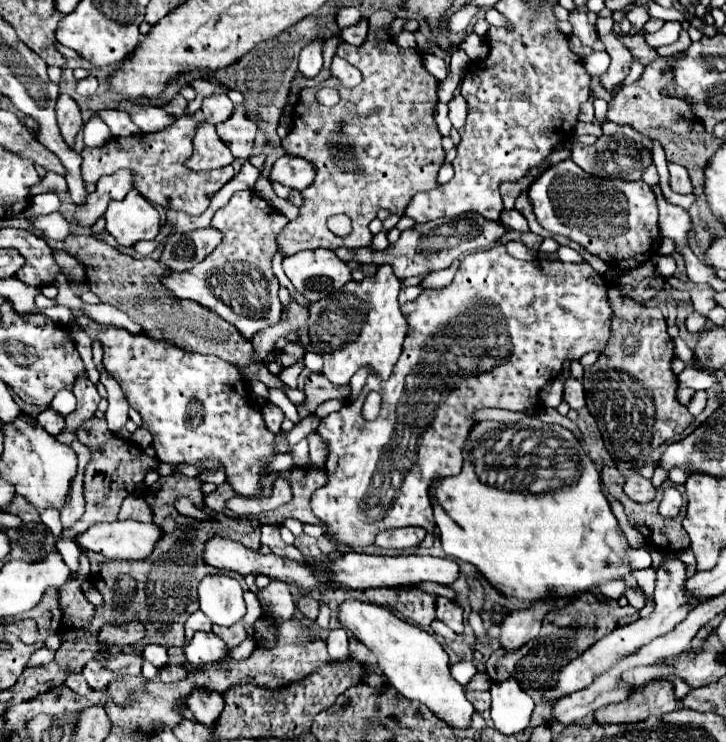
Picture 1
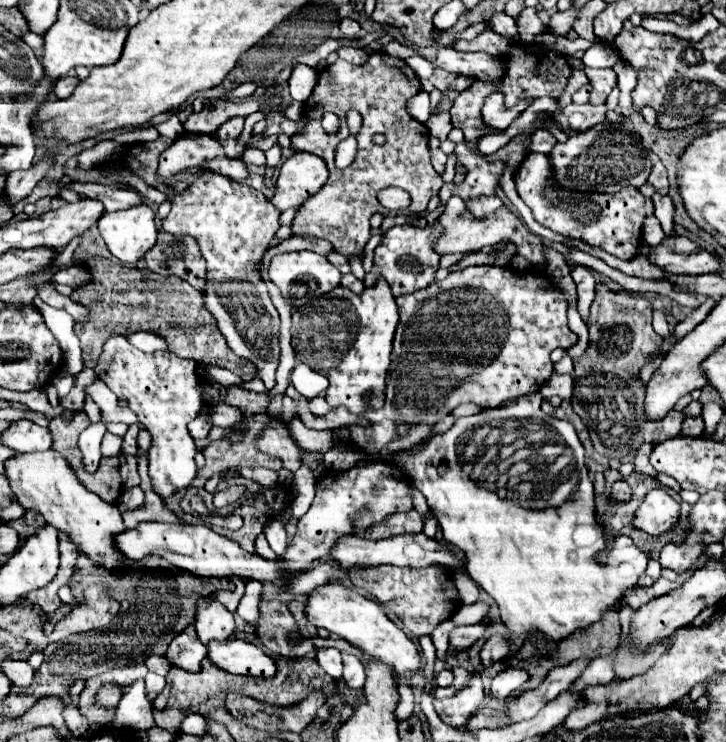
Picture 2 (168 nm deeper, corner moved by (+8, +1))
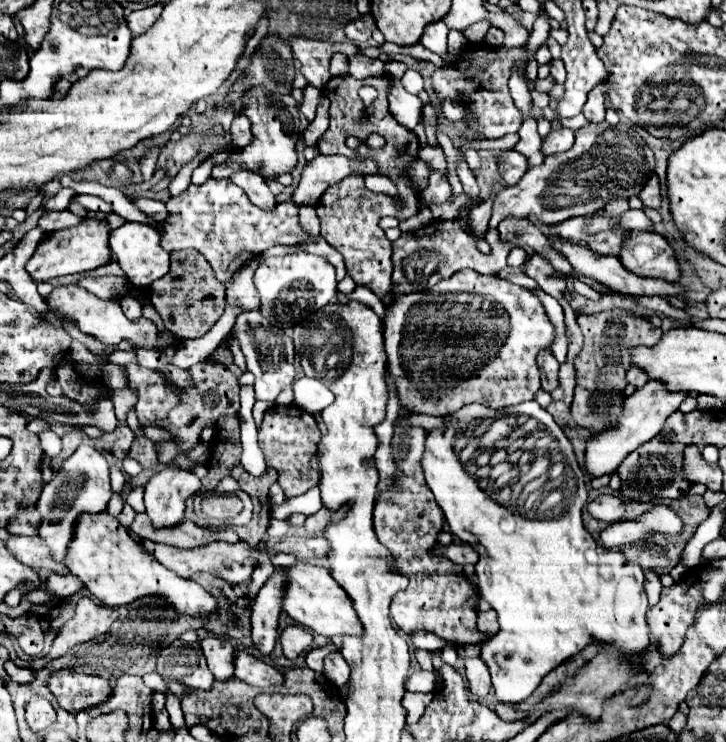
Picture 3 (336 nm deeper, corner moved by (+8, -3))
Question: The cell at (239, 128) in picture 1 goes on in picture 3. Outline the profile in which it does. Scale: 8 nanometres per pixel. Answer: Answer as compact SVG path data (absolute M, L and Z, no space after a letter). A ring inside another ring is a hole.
M236 116L236 118L232 120L230 134L232 134L232 146L244 148L244 146L250 142L250 138L252 138L248 118L246 118L246 116Z

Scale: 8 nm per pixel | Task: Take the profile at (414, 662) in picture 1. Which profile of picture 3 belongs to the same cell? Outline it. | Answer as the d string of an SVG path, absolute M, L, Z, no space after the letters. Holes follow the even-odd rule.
M294 562L288 568L288 590L284 596L282 610L296 620L300 626L320 634L320 636L362 636L364 626L354 610L354 602L332 578L324 562Z

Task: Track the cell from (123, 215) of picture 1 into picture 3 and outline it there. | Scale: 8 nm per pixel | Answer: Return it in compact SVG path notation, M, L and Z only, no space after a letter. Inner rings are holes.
M126 222L120 228L110 232L110 250L116 256L126 278L140 288L148 288L154 280L162 278L168 272L170 260L168 252L160 246L160 234L154 226L142 222Z

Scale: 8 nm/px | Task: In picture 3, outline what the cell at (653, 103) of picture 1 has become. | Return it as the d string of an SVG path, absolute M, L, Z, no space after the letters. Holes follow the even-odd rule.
M560 126L560 128L552 128L552 132L544 138L542 144L542 152L548 154L556 154L556 152L566 152L572 144L574 144L574 130Z

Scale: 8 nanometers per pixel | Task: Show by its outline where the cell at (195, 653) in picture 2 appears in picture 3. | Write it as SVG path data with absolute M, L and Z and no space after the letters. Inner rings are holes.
M204 656L198 658L198 662L194 664L192 674L186 674L184 678L180 678L180 682L186 684L188 688L194 688L194 690L210 690L212 688L214 678L212 678L212 672L206 666Z

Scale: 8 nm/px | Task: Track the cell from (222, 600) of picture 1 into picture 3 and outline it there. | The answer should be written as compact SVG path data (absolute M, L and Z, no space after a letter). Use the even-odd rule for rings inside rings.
M210 634L200 640L200 648L208 660L208 668L212 670L216 680L228 680L232 676L232 644L226 644L220 636Z

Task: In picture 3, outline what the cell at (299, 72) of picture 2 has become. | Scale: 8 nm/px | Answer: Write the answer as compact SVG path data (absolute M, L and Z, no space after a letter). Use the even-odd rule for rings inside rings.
M308 84L302 92L304 92L304 98L302 98L302 104L300 104L300 112L306 116L306 120L312 120L316 108L320 104L320 90L316 86Z

